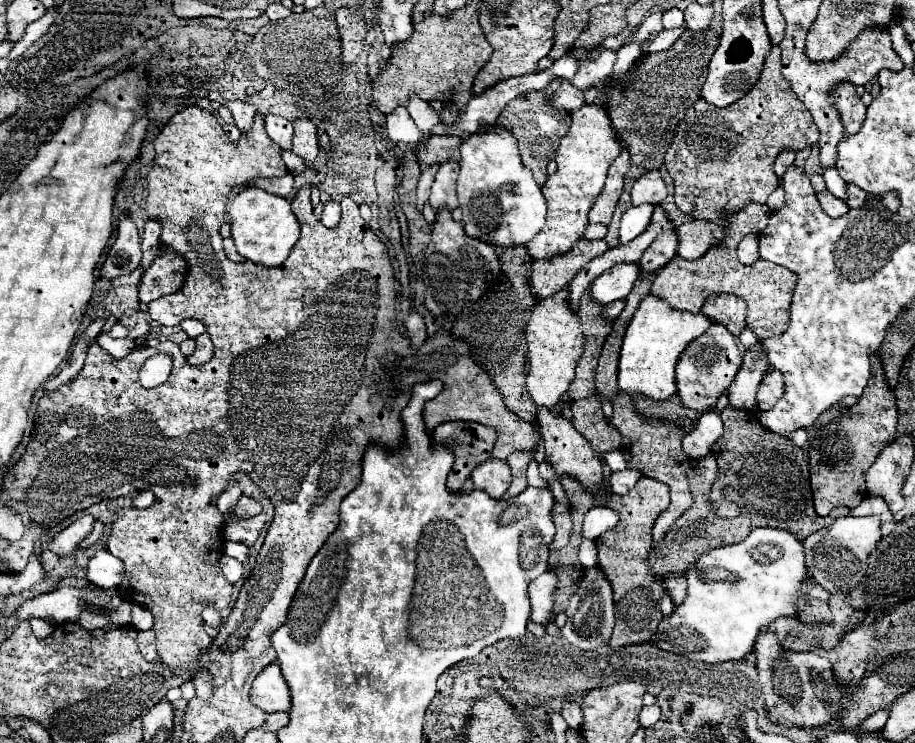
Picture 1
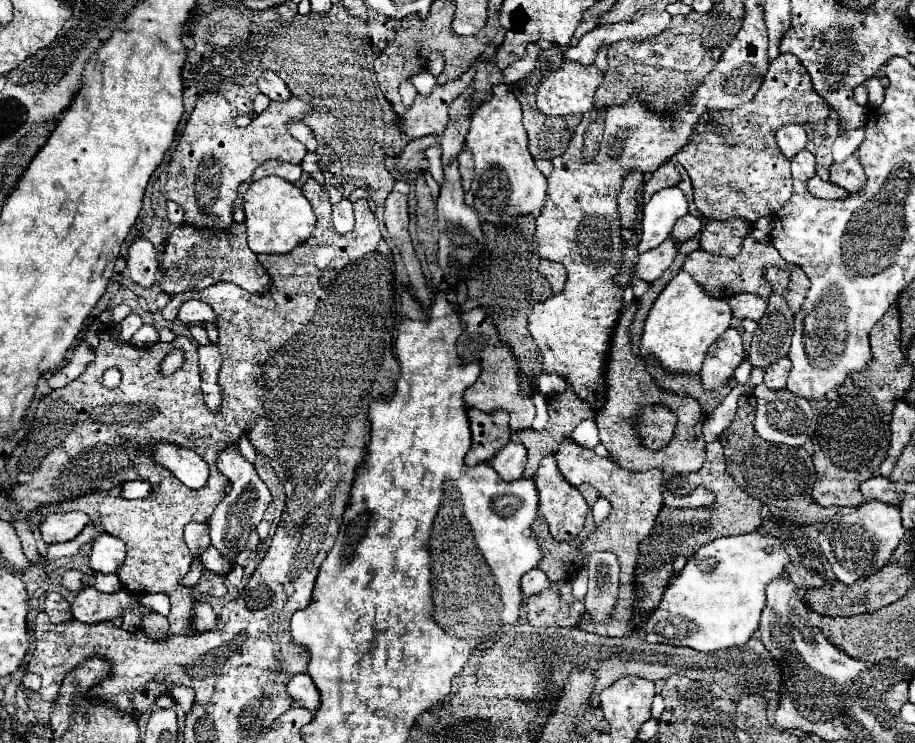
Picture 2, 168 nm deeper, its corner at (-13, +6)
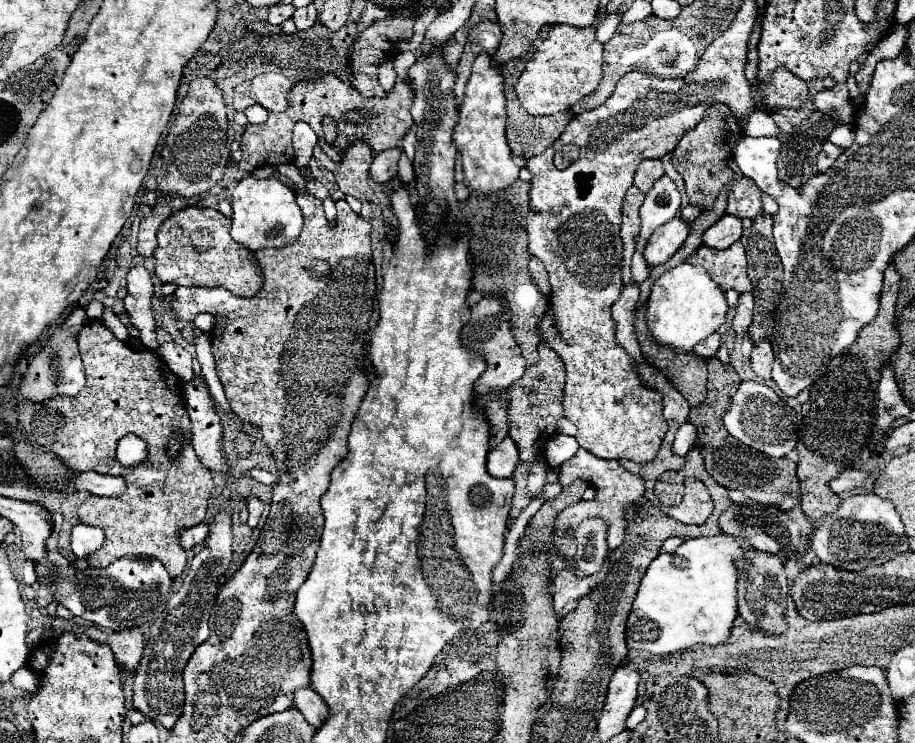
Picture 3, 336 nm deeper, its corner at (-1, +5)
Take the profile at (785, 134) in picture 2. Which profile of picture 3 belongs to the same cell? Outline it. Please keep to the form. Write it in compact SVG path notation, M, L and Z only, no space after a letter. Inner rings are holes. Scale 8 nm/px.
M759 109L753 111L753 115L749 117L747 125L745 125L745 133L749 137L781 137L781 129L779 125L771 119L769 113L763 113Z

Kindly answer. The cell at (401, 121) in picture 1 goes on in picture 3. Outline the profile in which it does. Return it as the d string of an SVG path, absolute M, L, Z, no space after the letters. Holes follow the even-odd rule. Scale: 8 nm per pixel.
M393 59L383 61L383 65L379 67L379 73L377 73L379 83L381 83L381 87L383 87L387 93L389 93L389 91L395 87L395 83L397 83L397 75L395 75L391 63L393 63Z

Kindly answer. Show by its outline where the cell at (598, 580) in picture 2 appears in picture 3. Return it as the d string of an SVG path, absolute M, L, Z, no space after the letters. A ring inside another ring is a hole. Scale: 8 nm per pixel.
M585 519L577 531L577 555L575 563L585 577L599 573L607 555L607 525L601 519Z

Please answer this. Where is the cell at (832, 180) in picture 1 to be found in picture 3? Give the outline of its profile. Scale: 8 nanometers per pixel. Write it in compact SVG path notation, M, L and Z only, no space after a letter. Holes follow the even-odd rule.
M837 125L831 135L829 135L829 141L833 145L839 145L839 147L851 147L853 141L855 141L855 125Z

